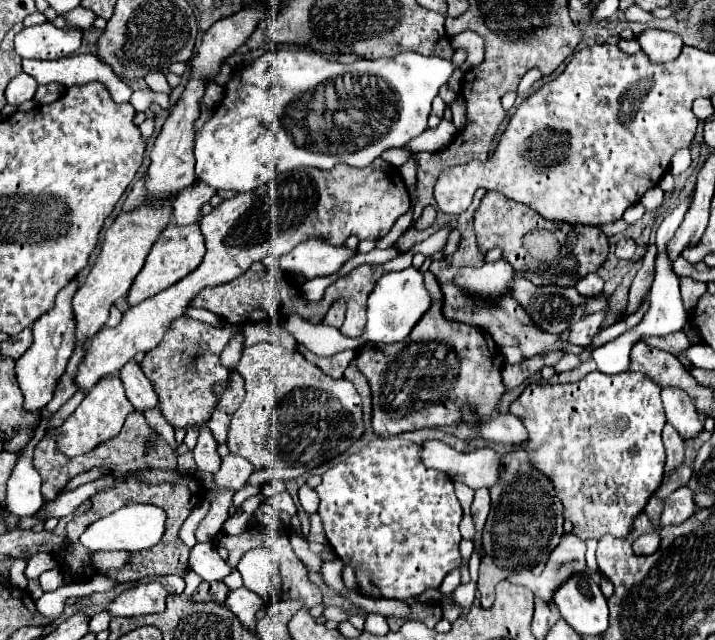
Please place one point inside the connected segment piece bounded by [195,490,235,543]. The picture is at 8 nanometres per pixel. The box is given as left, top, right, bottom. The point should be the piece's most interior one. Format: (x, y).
(219, 503)

